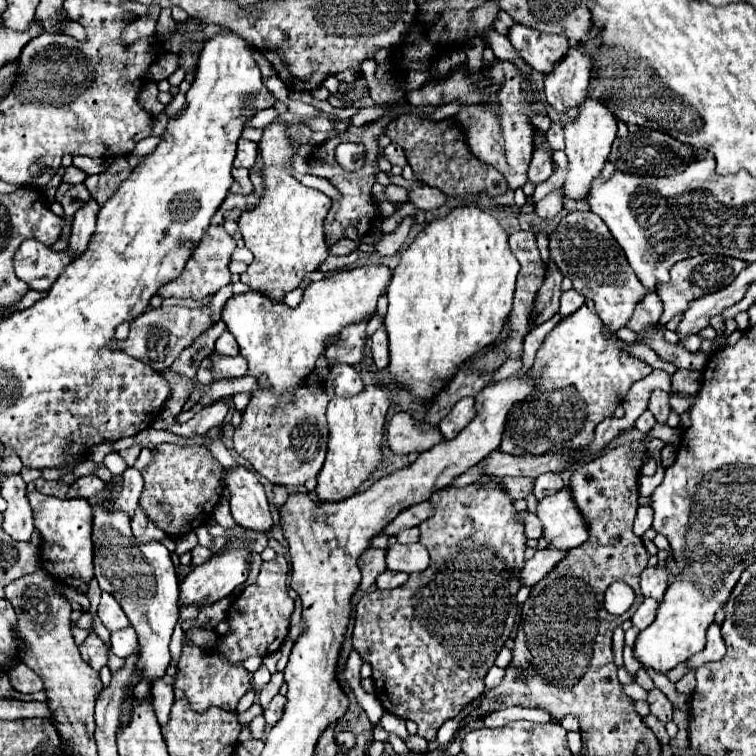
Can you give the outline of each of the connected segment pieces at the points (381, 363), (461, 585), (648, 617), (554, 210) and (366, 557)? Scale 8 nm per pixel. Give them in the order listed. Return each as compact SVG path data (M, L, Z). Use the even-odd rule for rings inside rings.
M378 329L372 339L370 339L370 349L372 349L372 359L374 359L374 365L378 369L384 369L390 361L390 355L388 355L388 337L386 337L386 331L384 329Z
M492 479L492 481L484 481L484 483L472 483L466 487L446 487L442 491L436 491L430 497L430 503L436 505L436 513L420 523L420 543L428 549L430 553L430 565L426 571L422 573L412 573L408 577L408 581L396 589L388 589L388 591L372 591L366 593L356 607L356 619L354 619L354 649L360 653L360 657L372 665L372 681L376 687L376 697L382 703L382 707L388 713L394 713L400 719L410 719L418 725L418 735L424 737L428 743L436 741L436 733L442 727L444 721L454 719L460 715L460 711L474 699L478 699L484 693L484 677L488 673L488 669L494 665L494 659L498 655L498 651L504 647L506 639L512 635L514 623L516 623L516 615L520 613L520 605L516 601L516 593L522 587L520 583L520 571L524 567L524 549L526 549L526 535L524 535L524 523L516 517L518 511L514 507L514 499L506 493L506 489L500 487L500 479Z
M646 597L646 599L644 599L644 603L638 607L638 611L636 611L636 613L634 613L634 617L632 617L634 627L638 627L640 631L642 631L642 629L646 629L646 627L654 621L658 605L660 605L658 601L654 601L654 599Z
M556 189L548 193L538 205L536 205L536 215L542 219L554 219L562 211L562 189Z
M368 549L360 557L360 569L362 569L360 591L368 591L368 587L376 581L376 577L386 571L386 551L384 549Z

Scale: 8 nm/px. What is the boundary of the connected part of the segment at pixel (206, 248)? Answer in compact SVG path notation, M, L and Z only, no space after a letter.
M212 225L204 233L204 237L202 237L198 249L194 251L194 255L190 257L184 273L176 281L162 285L158 289L158 295L160 297L190 297L190 299L196 299L196 301L200 301L208 295L214 295L220 287L230 283L232 275L228 271L228 263L230 263L230 255L232 255L234 249L236 249L236 241L222 229L222 225Z

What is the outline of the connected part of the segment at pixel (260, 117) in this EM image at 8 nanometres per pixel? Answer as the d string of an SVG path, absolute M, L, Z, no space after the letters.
M270 107L270 109L266 109L266 111L260 111L250 123L248 123L248 127L264 127L264 125L270 125L274 119L278 117L278 111L274 109L274 107Z

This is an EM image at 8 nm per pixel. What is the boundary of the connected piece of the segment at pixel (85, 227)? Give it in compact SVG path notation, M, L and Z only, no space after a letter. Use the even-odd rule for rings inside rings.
M90 199L74 215L74 221L72 221L72 237L70 237L70 245L68 245L68 251L72 251L74 257L78 257L80 251L84 251L88 247L88 241L90 241L90 237L94 233L94 227L96 227L98 211L100 211L98 203L94 199Z

